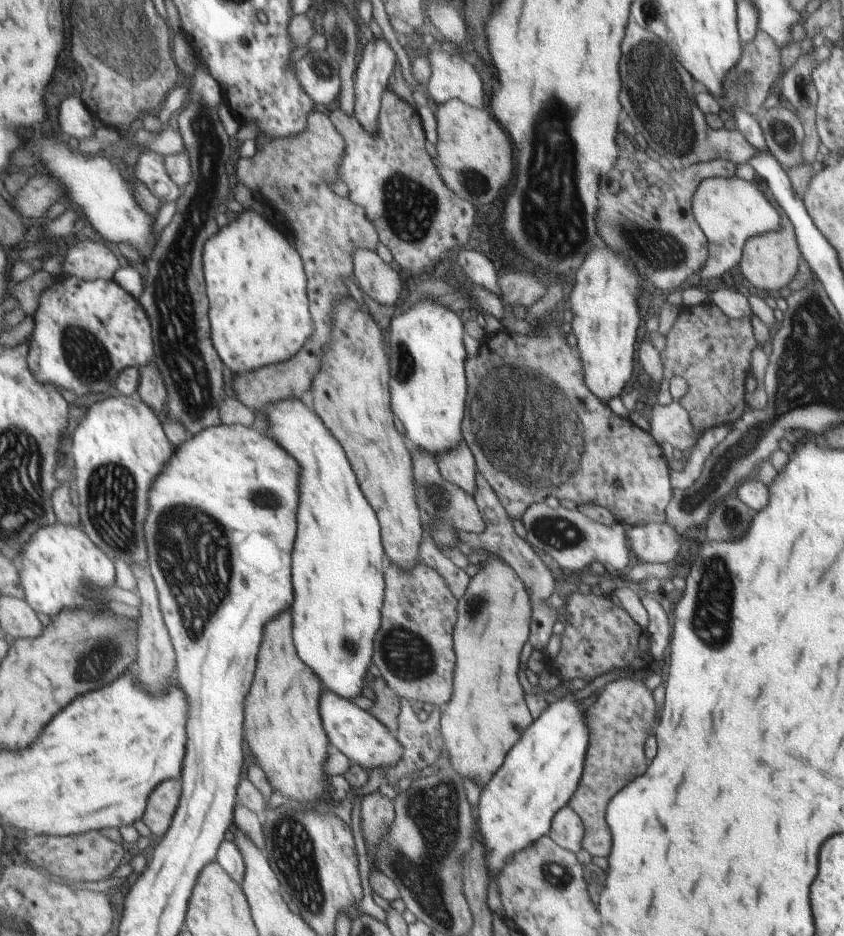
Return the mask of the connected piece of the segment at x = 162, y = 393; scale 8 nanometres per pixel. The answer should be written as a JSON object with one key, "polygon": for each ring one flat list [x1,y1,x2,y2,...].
{"polygon":[[155,362,142,370,142,380,138,389,141,399,157,414,167,406,168,388]]}

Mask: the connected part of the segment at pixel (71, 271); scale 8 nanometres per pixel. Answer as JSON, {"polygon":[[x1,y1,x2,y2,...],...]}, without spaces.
{"polygon":[[80,237,80,241,63,259,61,275,85,281,112,280,119,268,119,258,101,239,89,240]]}

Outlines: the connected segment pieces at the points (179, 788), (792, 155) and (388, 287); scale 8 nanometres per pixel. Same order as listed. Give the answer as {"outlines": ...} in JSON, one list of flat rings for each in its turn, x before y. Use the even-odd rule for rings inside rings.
{"outlines":[[[167,780,152,793,142,821,157,837,167,835,183,795,184,785,179,780]],[[780,105,762,110,757,122,761,128,768,152,778,164,787,170,799,165,802,158,804,131,793,111]],[[358,249,353,252,352,274,358,288,373,301,382,306,395,304,401,282,397,274,378,258,375,251]]]}

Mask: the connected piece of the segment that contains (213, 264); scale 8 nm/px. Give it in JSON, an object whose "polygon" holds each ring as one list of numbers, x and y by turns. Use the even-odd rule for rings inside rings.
{"polygon":[[245,209,244,212,236,214,235,222,229,221,229,226,224,226,220,229,220,232,211,238,204,249,204,272,206,284,208,286,208,300,210,301,209,319,212,326,212,342,217,353,220,354,222,359,233,372,237,374,243,374,243,372,251,372,251,370,257,371,259,368,268,367,269,365,279,364,279,362,285,362,289,358,293,358,309,340,309,336,313,334,313,318,312,310,310,309,310,299,307,296,307,274,305,274,305,268,303,268,303,260,297,252,297,248,275,228,272,226,261,214,257,214,253,210]]}

